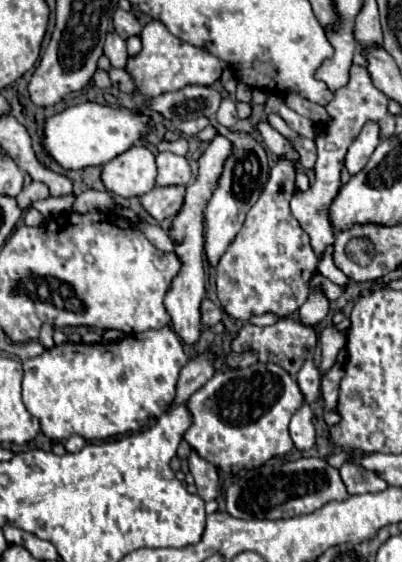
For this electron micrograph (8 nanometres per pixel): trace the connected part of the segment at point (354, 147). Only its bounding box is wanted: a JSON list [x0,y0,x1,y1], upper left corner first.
[346,121,380,175]

